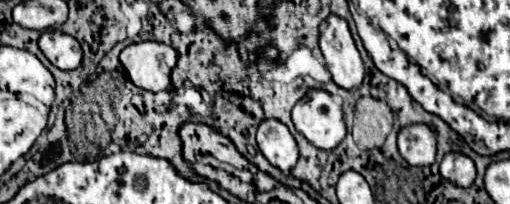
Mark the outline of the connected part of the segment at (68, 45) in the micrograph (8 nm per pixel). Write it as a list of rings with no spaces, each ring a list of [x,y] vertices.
[[[44,31],[38,39],[38,47],[58,69],[76,69],[82,61],[80,43],[66,33]]]

